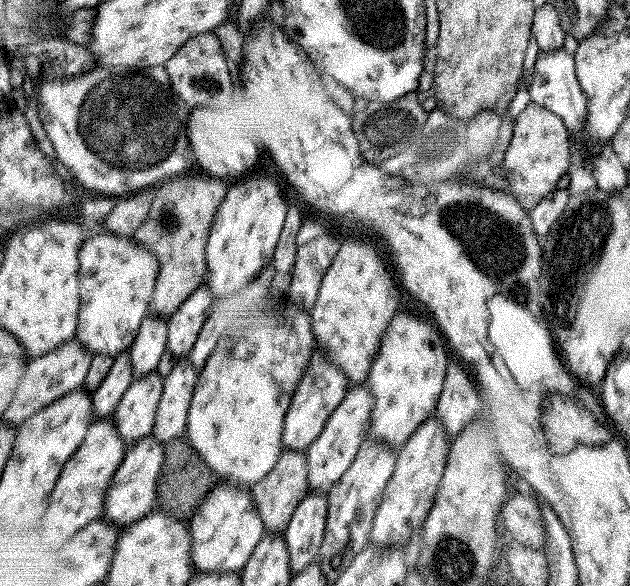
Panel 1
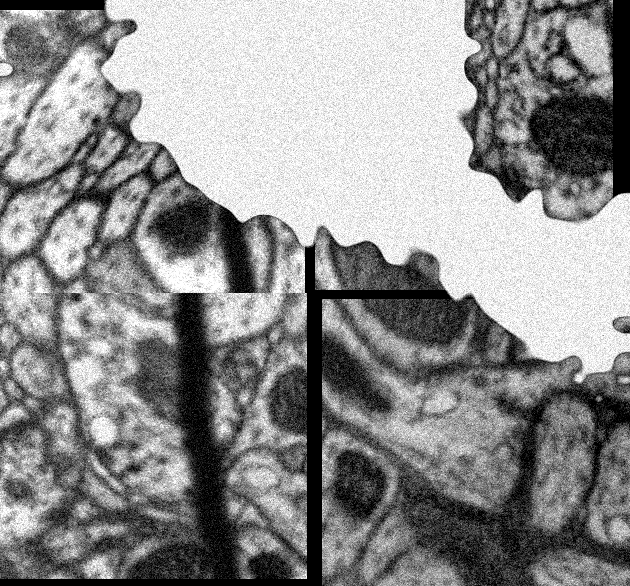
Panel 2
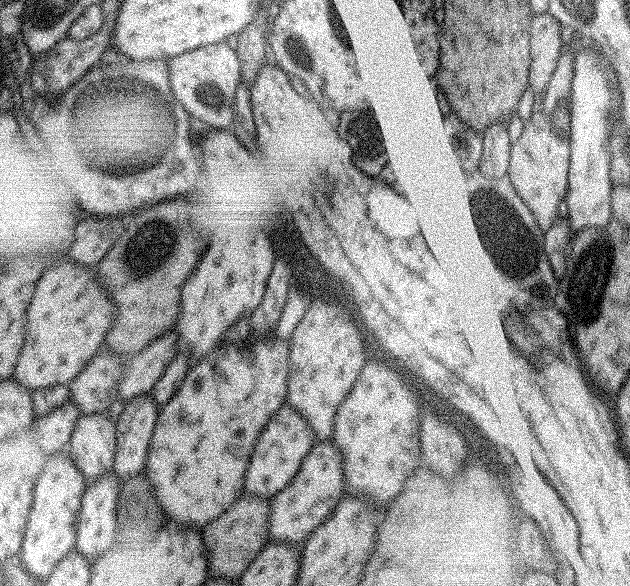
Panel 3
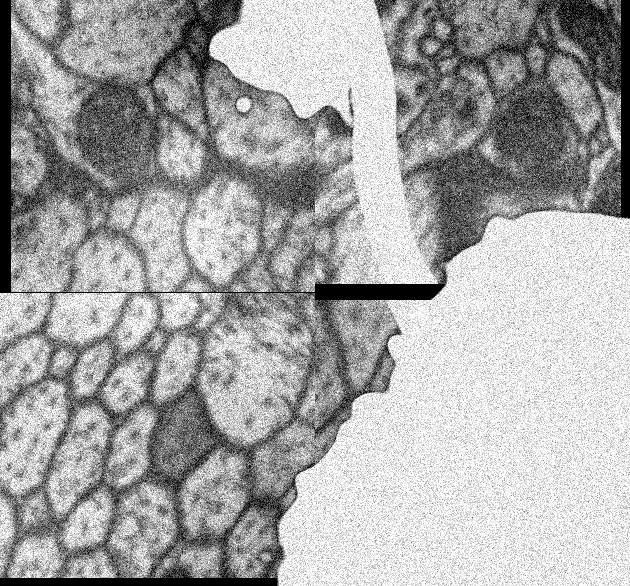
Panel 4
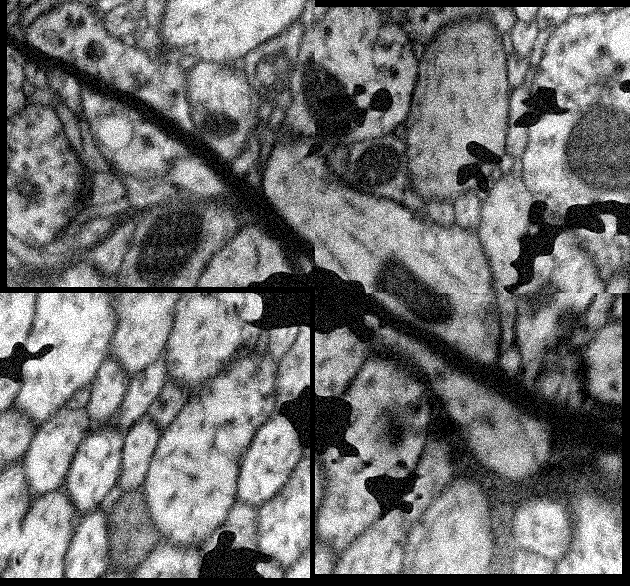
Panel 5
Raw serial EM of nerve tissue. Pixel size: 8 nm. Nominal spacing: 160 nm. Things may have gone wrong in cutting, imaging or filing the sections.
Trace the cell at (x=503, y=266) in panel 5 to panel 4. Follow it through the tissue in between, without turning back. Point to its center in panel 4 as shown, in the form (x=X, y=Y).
(x=571, y=85)

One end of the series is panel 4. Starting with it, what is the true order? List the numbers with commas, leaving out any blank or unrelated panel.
4, 1, 3, 5, 2

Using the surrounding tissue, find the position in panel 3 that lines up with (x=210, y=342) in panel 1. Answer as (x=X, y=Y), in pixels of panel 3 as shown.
(x=194, y=361)

